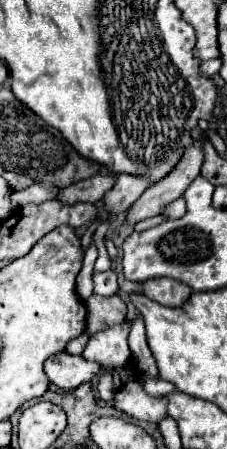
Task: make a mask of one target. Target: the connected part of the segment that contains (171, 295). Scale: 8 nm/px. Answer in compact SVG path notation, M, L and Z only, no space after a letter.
M160 277L160 279L148 279L142 283L142 293L162 305L168 307L180 307L192 293L184 283L170 279L170 277Z

